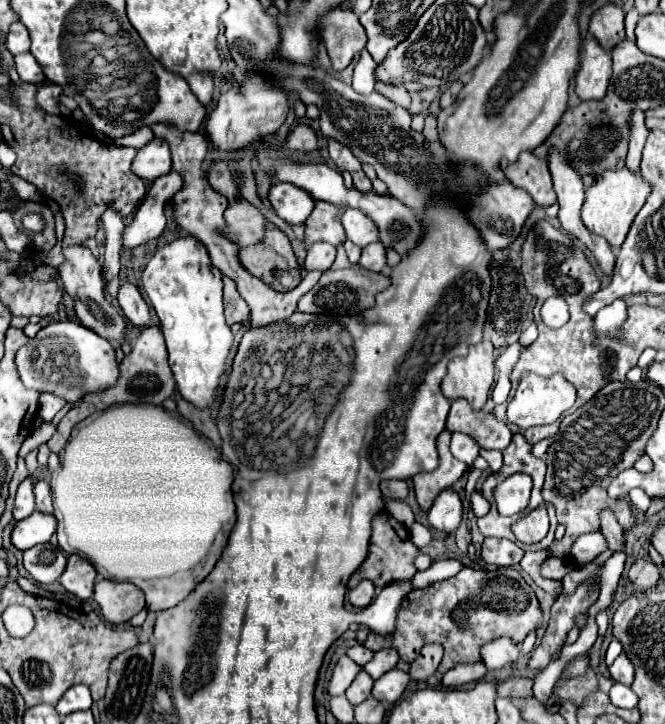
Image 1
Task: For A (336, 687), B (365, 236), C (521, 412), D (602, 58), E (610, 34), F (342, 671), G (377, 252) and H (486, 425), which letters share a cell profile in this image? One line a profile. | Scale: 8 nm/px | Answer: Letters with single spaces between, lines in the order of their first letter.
A F
B
C
D
E
G
H

